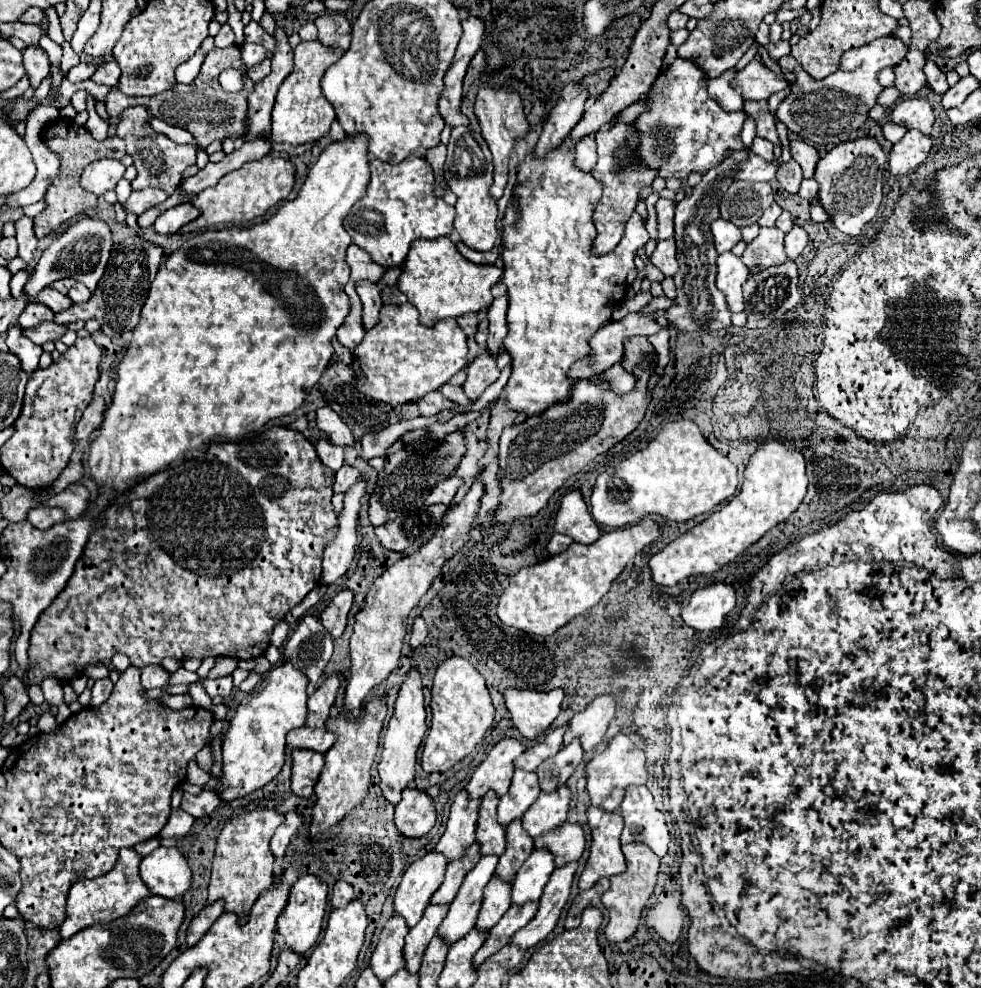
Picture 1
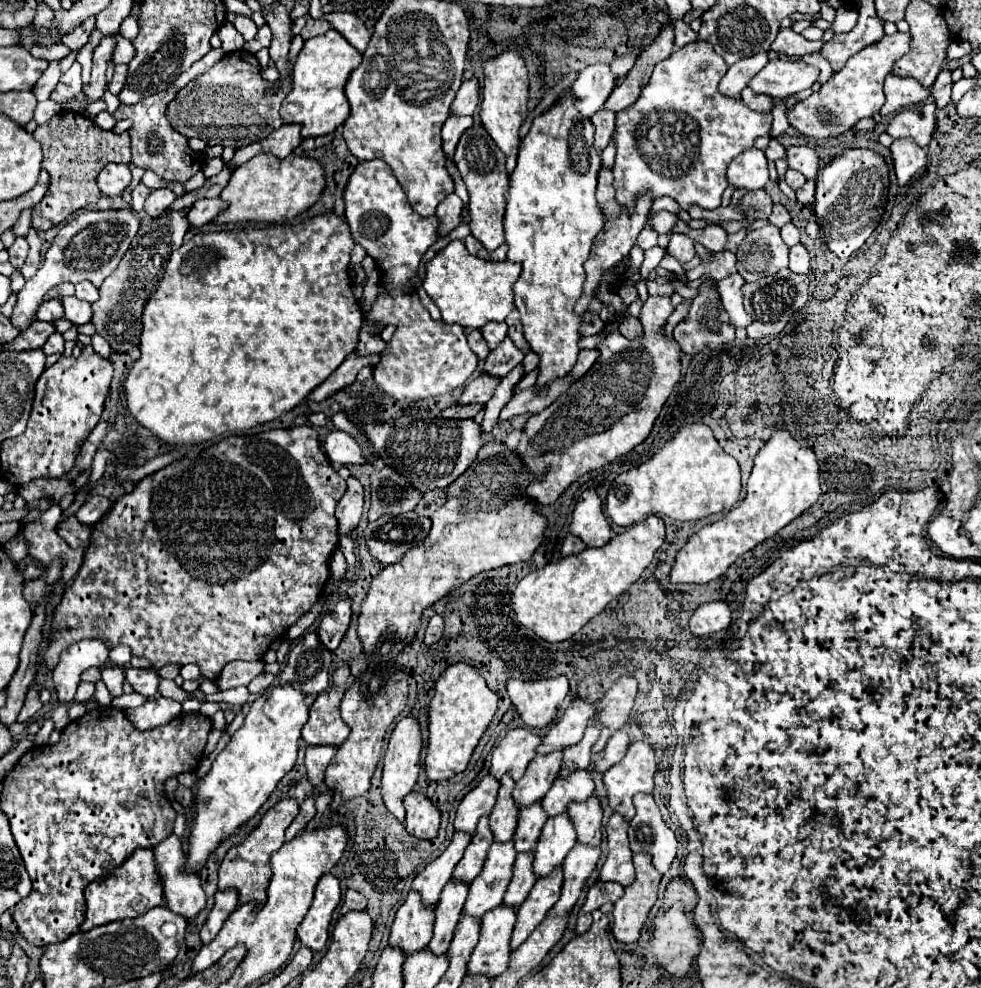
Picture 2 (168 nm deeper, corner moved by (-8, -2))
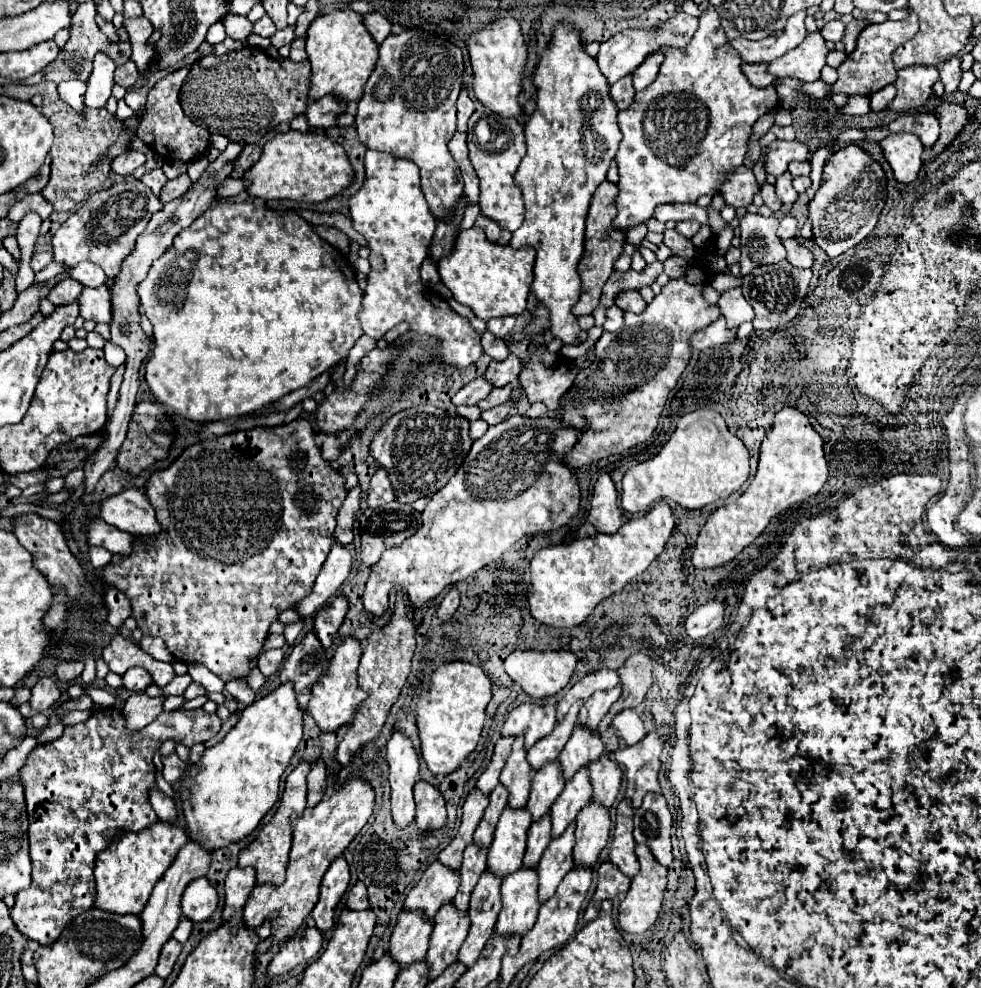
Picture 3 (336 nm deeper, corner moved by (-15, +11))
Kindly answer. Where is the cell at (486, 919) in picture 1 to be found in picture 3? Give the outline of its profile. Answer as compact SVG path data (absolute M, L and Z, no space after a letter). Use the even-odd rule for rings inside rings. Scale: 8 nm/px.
M550 813L540 817L538 821L532 823L528 829L528 849L524 855L524 867L536 867L548 841L552 841L552 823L550 823Z

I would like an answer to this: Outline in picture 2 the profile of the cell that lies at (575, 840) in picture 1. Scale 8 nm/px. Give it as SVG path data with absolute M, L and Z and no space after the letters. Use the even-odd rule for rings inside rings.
M589 796L581 804L567 806L567 814L577 832L577 844L599 846L601 842L601 804L595 796Z

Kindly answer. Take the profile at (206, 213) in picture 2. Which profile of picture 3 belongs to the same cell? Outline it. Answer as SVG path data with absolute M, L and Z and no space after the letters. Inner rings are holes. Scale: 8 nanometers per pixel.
M228 177L228 181L224 181L218 189L218 197L232 197L232 195L238 195L242 189L248 189L248 181L246 179L232 179ZM244 181L244 185L242 185Z

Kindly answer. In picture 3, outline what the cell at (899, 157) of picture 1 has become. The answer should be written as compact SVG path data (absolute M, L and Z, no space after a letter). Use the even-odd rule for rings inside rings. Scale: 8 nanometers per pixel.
M896 133L880 141L880 149L884 159L890 163L894 177L898 183L912 183L918 177L922 167L922 151L924 147L912 133Z

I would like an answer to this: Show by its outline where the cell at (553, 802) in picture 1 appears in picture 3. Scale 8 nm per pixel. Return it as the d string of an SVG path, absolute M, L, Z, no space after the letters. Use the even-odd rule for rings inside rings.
M578 725L574 729L574 735L570 737L568 745L562 749L558 761L562 763L562 771L564 771L564 779L572 777L572 773L576 773L580 767L588 765L590 761L594 761L596 757L600 757L600 753L604 751L604 743L600 733L592 731L586 725Z

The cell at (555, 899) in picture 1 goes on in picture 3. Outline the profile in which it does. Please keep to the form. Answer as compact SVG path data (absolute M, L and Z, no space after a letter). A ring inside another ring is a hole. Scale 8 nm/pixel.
M596 801L584 805L576 817L576 865L596 863L600 851L608 843L610 833L610 811Z

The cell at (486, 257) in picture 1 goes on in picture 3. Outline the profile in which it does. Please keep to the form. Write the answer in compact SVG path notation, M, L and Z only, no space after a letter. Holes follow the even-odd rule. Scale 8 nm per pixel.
M478 215L478 219L476 219L476 225L478 227L484 227L486 229L486 235L488 235L488 239L492 241L492 243L508 243L510 241L510 231L508 229L504 229L504 227L500 227L496 221L492 221L492 219L488 219L488 217L484 217L484 215Z

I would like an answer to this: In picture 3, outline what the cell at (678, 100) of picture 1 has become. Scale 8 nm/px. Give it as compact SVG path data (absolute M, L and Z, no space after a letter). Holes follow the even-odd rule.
M712 5L700 15L700 27L692 41L684 49L666 49L664 63L652 85L634 95L628 109L618 113L618 127L622 131L620 149L616 153L618 165L618 215L612 227L618 231L630 231L646 223L656 205L662 203L696 203L702 195L716 195L724 175L744 163L746 143L752 133L752 125L764 113L780 105L776 85L764 89L754 87L740 69L740 53L728 45L720 17Z

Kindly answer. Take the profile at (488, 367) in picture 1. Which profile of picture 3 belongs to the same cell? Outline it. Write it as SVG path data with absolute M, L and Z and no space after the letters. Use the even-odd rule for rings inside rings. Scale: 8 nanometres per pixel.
M480 377L480 379L474 379L470 381L468 385L464 385L454 397L452 397L452 403L454 405L478 405L482 399L488 397L492 385Z

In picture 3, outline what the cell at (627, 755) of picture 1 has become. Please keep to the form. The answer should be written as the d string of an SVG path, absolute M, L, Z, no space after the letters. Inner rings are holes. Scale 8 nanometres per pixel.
M648 733L642 741L632 747L618 749L616 763L624 769L628 779L626 797L632 801L632 807L638 809L646 793L660 795L658 771L660 771L660 751L662 741L656 733Z

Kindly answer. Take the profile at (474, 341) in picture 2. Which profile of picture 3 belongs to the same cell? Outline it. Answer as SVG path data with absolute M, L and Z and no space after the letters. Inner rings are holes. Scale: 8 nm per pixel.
M486 331L486 333L482 335L482 347L484 347L484 353L490 355L494 361L504 361L504 359L508 357L508 347L506 347L506 343L504 343L500 337L492 335L490 331Z

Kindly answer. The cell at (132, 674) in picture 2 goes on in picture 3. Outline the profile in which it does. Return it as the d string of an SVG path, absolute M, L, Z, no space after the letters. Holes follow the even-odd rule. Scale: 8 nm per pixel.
M130 667L122 675L122 687L128 691L144 691L148 685L152 685L152 677L144 667Z

